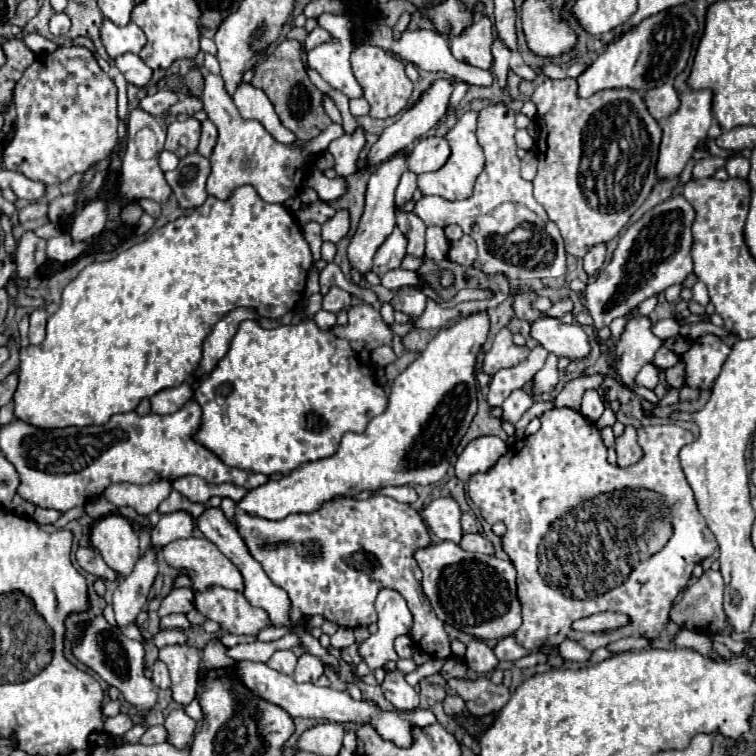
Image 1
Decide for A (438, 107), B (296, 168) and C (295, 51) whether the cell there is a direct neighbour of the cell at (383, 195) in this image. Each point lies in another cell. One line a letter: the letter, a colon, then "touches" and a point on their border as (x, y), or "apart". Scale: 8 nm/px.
A: touches (385, 160)
B: apart
C: apart

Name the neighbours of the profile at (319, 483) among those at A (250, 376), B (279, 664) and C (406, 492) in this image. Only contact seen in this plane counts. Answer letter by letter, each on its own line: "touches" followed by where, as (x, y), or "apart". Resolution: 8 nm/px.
A: touches (339, 441)
B: apart
C: touches (397, 485)

